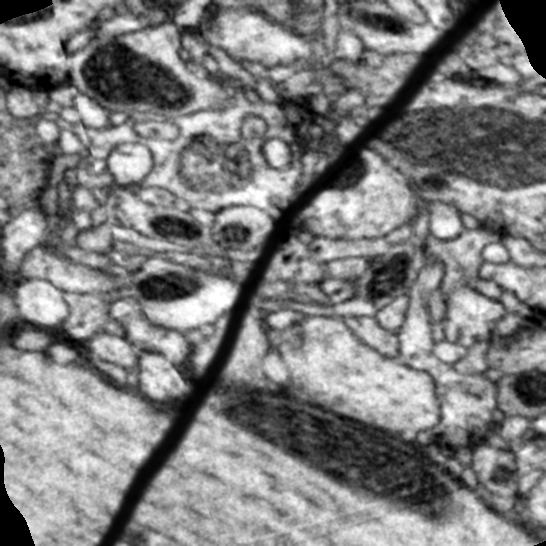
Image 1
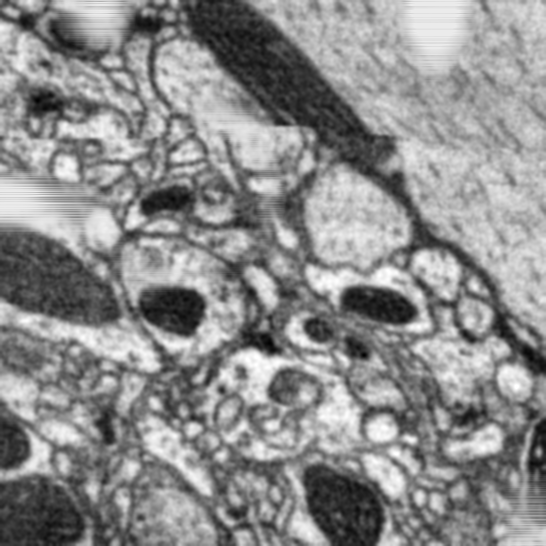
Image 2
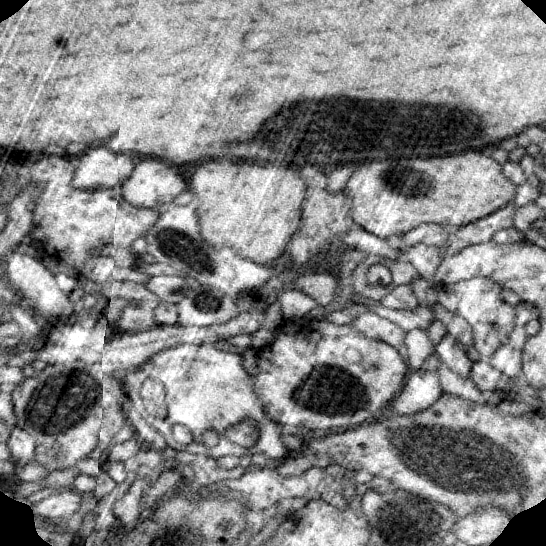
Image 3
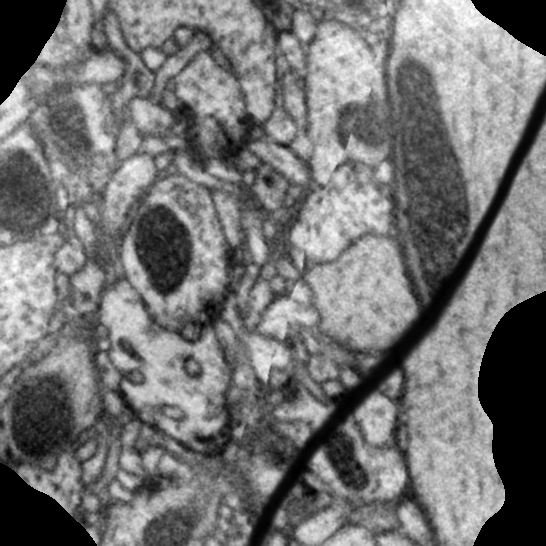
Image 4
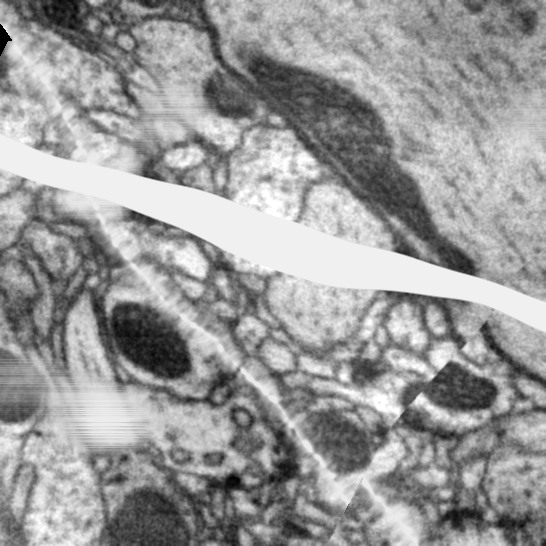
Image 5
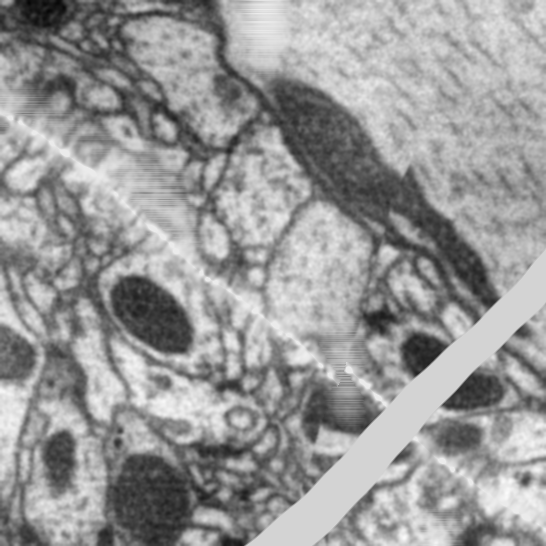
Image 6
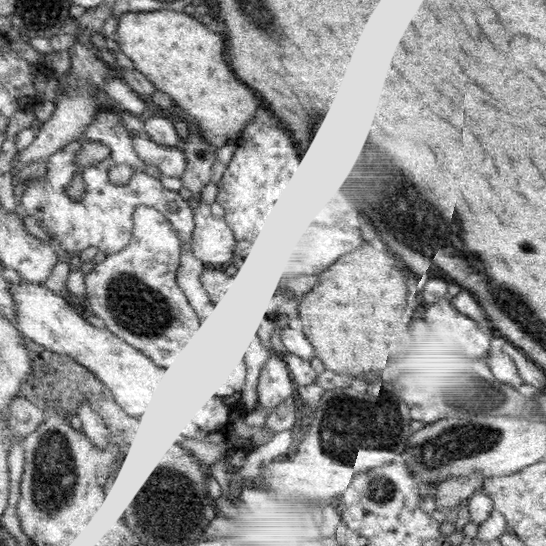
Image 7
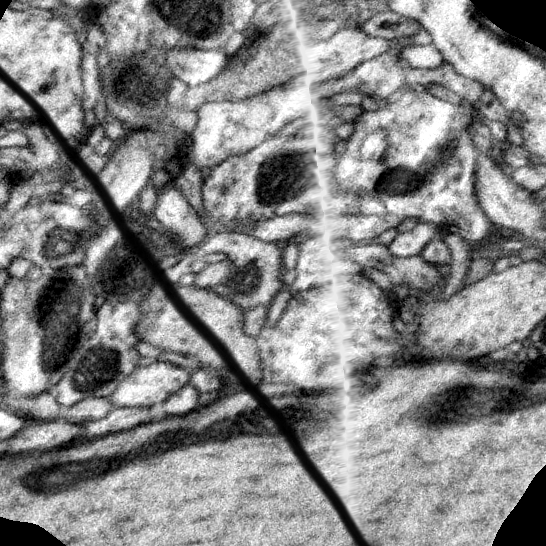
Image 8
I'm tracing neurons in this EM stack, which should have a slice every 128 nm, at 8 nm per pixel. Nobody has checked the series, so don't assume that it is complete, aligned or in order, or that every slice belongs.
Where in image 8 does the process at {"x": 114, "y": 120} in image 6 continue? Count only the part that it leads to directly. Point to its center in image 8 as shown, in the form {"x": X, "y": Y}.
{"x": 407, "y": 244}

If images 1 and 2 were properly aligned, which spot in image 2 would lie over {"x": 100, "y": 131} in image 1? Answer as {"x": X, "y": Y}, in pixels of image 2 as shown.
{"x": 393, "y": 471}

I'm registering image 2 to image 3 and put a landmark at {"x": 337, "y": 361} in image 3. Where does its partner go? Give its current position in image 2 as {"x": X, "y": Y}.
{"x": 183, "y": 283}

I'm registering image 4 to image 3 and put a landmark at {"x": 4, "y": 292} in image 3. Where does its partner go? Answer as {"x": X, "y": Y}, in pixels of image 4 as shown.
{"x": 278, "y": 525}

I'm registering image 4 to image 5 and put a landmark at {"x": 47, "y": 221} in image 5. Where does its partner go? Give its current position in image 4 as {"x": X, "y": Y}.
{"x": 146, "y": 90}

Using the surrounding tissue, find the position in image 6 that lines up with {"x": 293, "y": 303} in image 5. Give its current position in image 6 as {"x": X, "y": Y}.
{"x": 290, "y": 271}

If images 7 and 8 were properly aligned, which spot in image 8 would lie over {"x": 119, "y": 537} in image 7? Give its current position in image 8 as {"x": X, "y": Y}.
{"x": 123, "y": 27}

